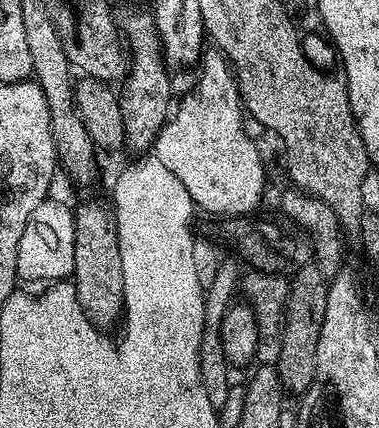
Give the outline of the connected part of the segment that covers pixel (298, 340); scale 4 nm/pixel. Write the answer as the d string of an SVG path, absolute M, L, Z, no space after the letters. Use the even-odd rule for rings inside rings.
M316 264L303 266L291 275L288 288L288 303L284 313L282 352L274 364L280 384L289 395L303 396L310 388L316 371L318 336L322 336L322 316L326 316L326 296L329 279Z

